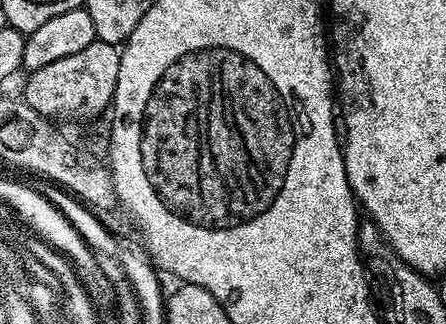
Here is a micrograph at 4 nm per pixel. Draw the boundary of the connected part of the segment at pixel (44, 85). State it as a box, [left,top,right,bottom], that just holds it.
[21,41,120,115]

